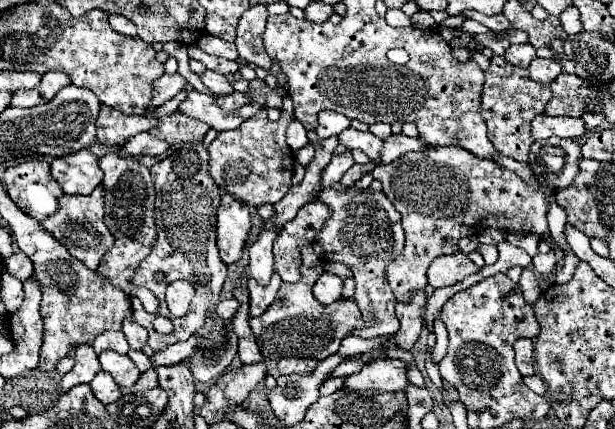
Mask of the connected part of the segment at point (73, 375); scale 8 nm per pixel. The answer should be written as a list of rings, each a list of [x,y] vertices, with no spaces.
[[[78,345],[74,359],[76,359],[74,369],[68,371],[60,381],[62,391],[68,391],[80,383],[90,383],[94,379],[94,373],[100,371],[98,355],[94,353],[94,349],[90,345]]]

